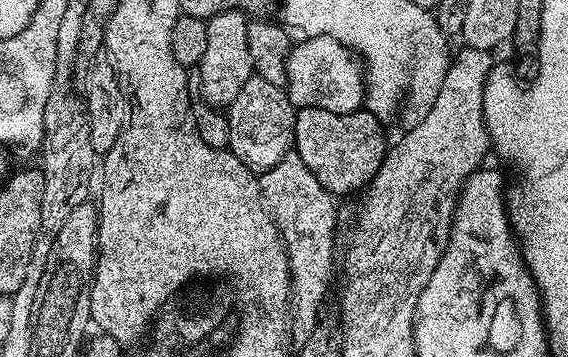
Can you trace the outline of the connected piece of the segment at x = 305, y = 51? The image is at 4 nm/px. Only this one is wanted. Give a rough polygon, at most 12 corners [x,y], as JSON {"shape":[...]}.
{"shape":[[330,36],[288,52],[292,105],[365,105],[357,55]]}

